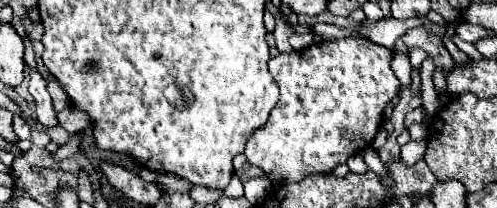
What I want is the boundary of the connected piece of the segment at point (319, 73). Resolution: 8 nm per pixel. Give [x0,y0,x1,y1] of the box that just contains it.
[245,38,399,184]

